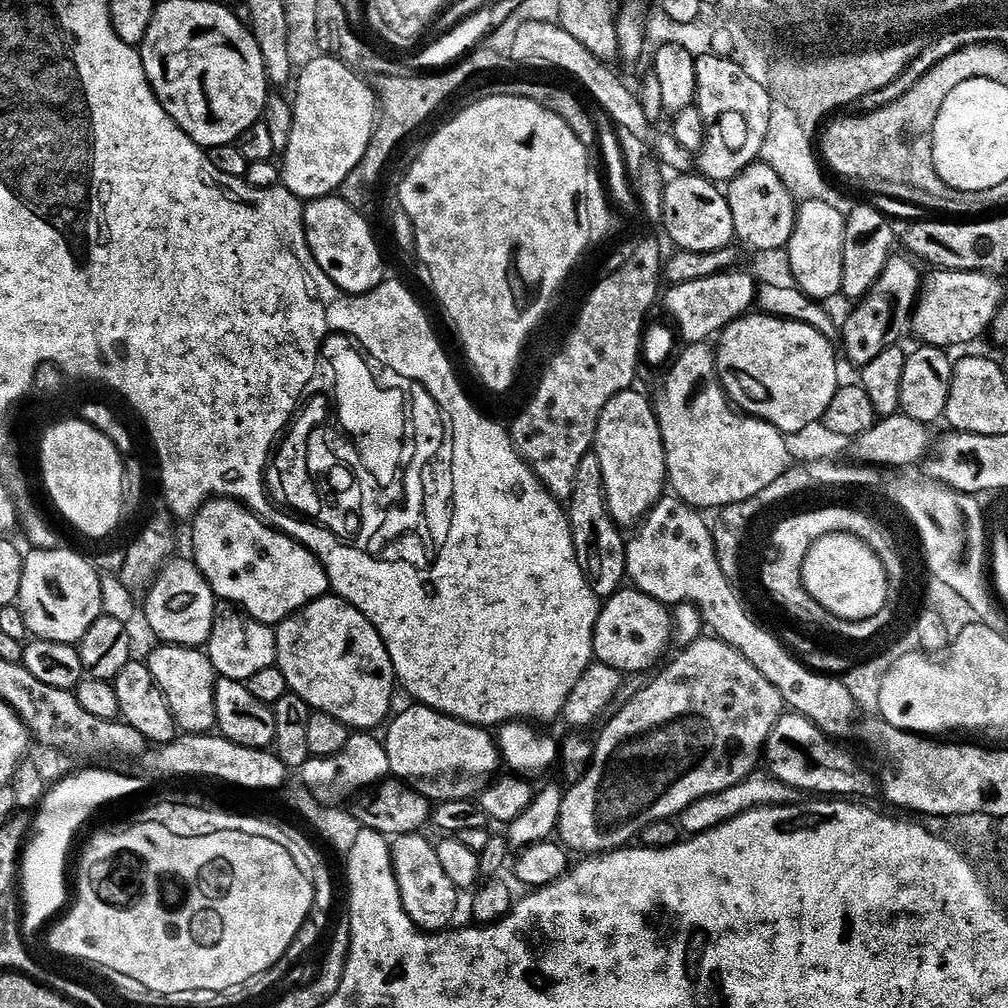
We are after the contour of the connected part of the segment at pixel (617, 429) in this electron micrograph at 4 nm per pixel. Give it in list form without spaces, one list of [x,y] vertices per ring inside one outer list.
[[[629,390],[614,394],[614,398],[610,398],[610,402],[606,402],[606,406],[596,422],[594,455],[598,458],[601,466],[600,477],[604,483],[604,497],[608,503],[608,509],[612,519],[620,526],[632,523],[635,525],[643,520],[649,510],[665,495],[668,479],[666,450],[662,442],[662,430],[656,417],[656,409],[651,399],[647,400],[642,393],[636,391]]]

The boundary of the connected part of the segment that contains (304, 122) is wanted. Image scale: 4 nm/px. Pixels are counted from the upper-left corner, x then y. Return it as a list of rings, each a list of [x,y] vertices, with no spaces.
[[[327,54],[320,55],[317,61],[299,69],[294,80],[296,98],[291,101],[293,126],[290,130],[289,145],[282,154],[284,164],[279,165],[279,170],[282,187],[297,196],[301,202],[339,193],[342,182],[346,182],[346,178],[356,169],[358,162],[362,162],[378,117],[375,87],[369,81],[367,84],[363,78],[365,79],[359,71],[353,70],[343,60],[337,60],[335,56]]]

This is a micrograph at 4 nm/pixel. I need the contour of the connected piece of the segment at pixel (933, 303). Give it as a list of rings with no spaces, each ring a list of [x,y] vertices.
[[[937,271],[937,276],[927,277],[918,303],[911,313],[912,328],[925,345],[951,349],[951,344],[968,344],[972,339],[989,331],[1000,305],[1005,303],[1003,279],[987,272]]]

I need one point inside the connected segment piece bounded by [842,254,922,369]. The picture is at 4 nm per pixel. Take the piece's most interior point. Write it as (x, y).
(866, 329)

